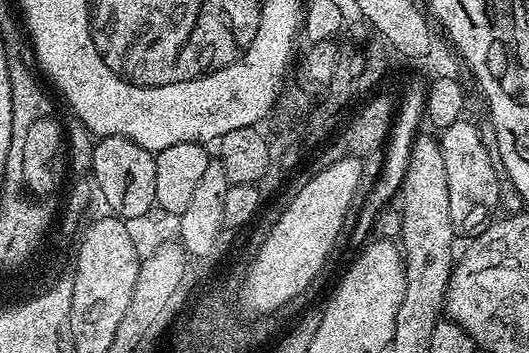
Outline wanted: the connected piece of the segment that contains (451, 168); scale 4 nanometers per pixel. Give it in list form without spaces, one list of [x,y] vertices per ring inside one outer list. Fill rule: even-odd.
[[[461,117],[442,129],[438,139],[444,153],[444,170],[448,172],[448,209],[452,212],[452,229],[458,237],[475,237],[494,222],[504,190],[503,184],[498,184],[500,171],[491,148],[490,151],[486,148],[477,125],[467,119]]]

